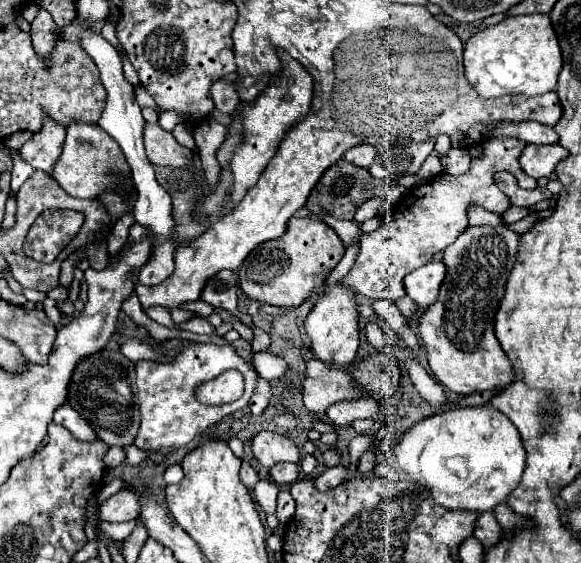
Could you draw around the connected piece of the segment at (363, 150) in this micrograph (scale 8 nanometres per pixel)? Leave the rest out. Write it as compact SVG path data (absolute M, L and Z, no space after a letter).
M359 144L359 146L353 146L351 150L347 150L343 154L343 158L349 162L349 164L355 164L355 166L361 166L361 168L369 168L375 160L375 154L377 150L369 144Z

